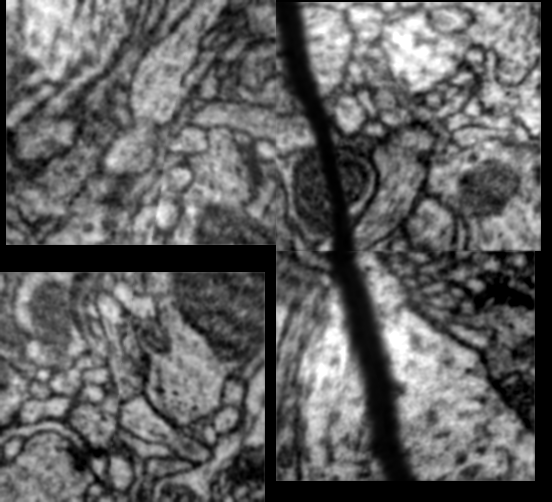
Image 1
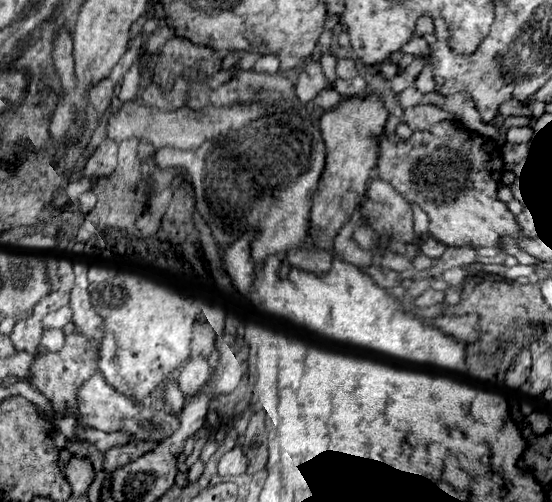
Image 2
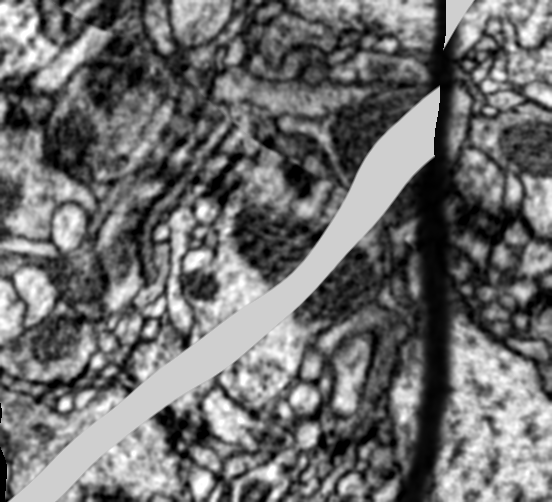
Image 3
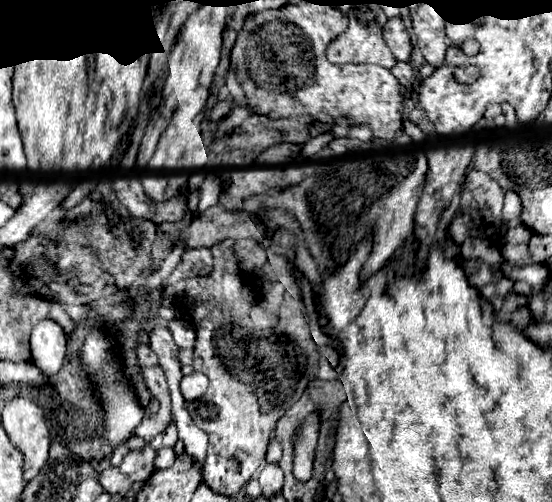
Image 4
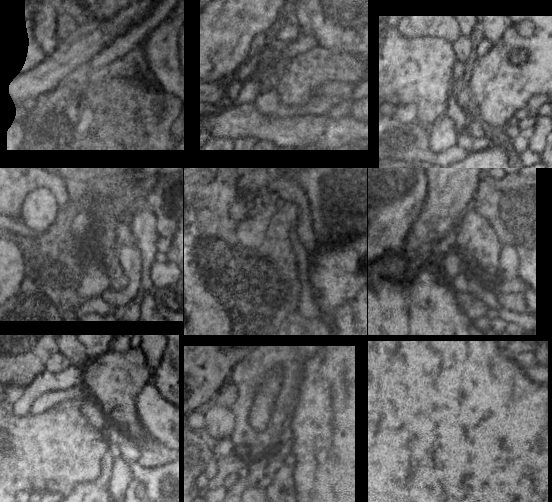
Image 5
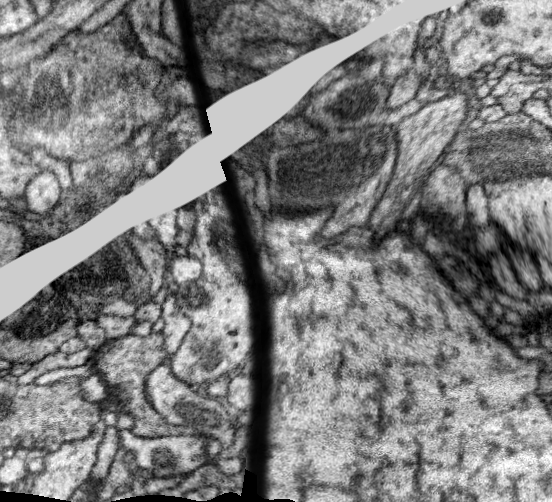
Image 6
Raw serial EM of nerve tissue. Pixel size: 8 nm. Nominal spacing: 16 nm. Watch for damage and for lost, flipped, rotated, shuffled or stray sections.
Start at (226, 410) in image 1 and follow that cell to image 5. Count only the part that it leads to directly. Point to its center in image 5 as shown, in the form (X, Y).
(220, 421)

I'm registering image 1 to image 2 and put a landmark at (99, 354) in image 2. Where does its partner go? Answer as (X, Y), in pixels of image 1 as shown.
(144, 381)

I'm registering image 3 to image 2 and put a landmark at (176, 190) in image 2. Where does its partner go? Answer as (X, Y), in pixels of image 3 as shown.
(306, 158)

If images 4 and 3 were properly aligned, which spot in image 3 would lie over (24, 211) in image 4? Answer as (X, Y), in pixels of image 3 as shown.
(70, 50)

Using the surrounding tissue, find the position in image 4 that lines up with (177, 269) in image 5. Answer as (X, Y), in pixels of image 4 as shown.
(204, 378)

